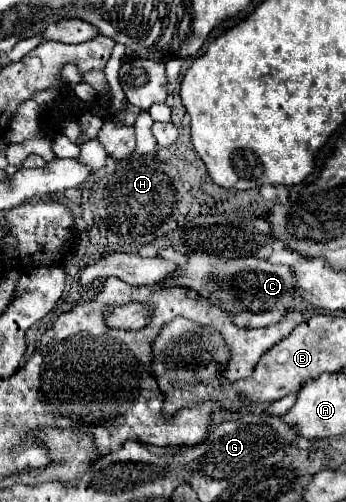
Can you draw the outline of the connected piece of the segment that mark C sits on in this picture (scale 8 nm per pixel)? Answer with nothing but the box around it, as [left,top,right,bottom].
[179,254,297,328]

